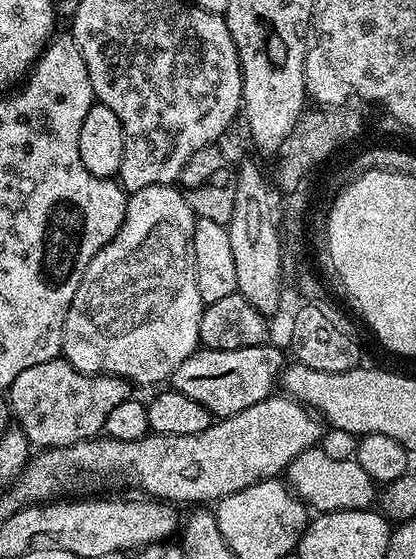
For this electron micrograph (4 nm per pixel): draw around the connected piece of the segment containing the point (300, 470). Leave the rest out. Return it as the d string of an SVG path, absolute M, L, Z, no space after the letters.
M320 447L303 450L286 466L283 477L289 488L318 514L334 513L340 509L368 509L379 497L378 486L355 459L331 459L323 455Z

